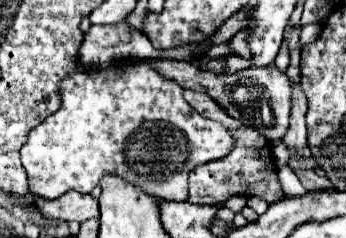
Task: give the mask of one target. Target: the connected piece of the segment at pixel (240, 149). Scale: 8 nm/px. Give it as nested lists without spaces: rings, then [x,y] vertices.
[[[185,90],[185,100],[201,116],[217,120],[217,122],[225,122],[225,128],[229,132],[233,132],[233,140],[235,140],[235,148],[233,148],[233,152],[229,152],[229,156],[225,156],[221,160],[213,160],[209,164],[203,164],[201,168],[195,168],[189,174],[189,202],[193,202],[193,204],[217,204],[217,202],[229,200],[233,194],[261,196],[269,204],[281,200],[283,190],[281,190],[281,184],[279,184],[279,178],[277,178],[277,168],[275,168],[275,162],[273,162],[273,156],[271,156],[271,144],[261,134],[257,134],[255,128],[245,126],[239,120],[231,118],[207,94]]]

